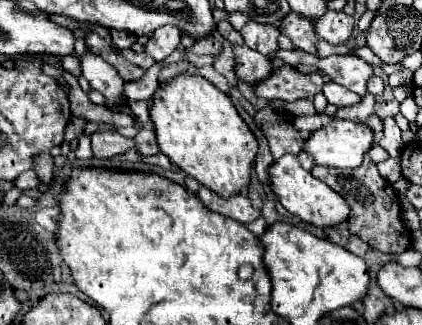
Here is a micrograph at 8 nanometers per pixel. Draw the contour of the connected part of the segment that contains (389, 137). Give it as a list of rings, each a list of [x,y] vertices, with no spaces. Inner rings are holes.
[[[386,119],[384,123],[384,137],[380,139],[380,145],[388,149],[392,157],[400,157],[402,153],[402,137],[400,137],[400,127],[396,125],[394,119]]]

